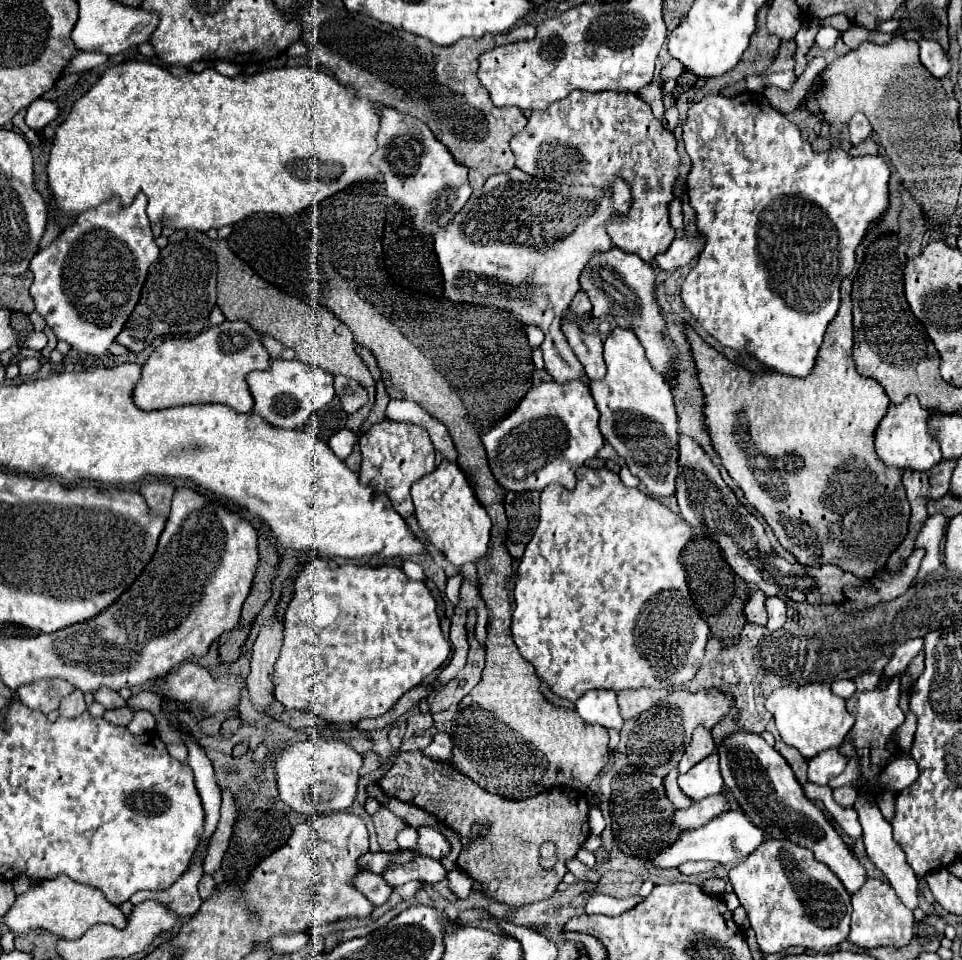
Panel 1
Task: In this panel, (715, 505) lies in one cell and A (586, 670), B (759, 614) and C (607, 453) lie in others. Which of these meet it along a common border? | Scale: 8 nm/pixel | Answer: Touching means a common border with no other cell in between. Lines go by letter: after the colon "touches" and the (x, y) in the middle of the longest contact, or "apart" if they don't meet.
A: touches (686, 521)
B: touches (763, 592)
C: apart

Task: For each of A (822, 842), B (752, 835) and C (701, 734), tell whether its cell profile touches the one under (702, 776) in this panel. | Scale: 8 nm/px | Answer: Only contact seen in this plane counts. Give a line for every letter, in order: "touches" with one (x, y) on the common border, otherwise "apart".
A: touches (719, 769)
B: apart
C: touches (697, 763)

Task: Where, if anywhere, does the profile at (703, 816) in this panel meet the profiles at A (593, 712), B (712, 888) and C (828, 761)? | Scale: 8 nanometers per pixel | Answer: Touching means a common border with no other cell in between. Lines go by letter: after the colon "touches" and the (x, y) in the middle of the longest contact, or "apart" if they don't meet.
A: apart
B: apart
C: apart

